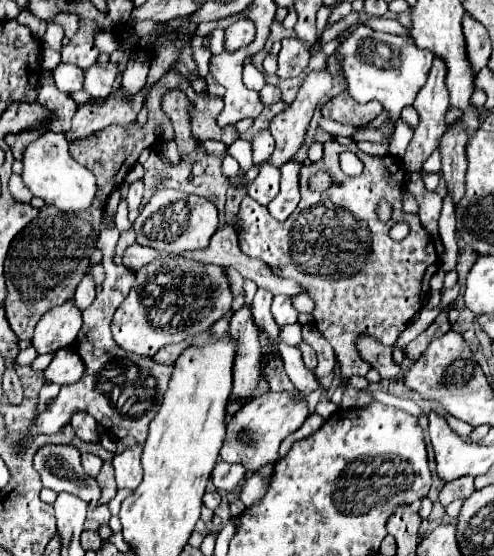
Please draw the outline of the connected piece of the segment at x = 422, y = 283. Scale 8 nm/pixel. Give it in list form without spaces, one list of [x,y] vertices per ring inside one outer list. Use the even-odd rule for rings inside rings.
[[[337,140],[325,142],[325,156],[319,164],[303,166],[301,170],[301,202],[295,208],[295,212],[285,220],[285,222],[275,222],[269,218],[267,208],[261,208],[253,198],[245,196],[239,208],[239,248],[247,256],[263,260],[273,274],[281,278],[291,278],[299,282],[305,292],[313,298],[315,308],[313,308],[313,322],[315,328],[323,334],[323,338],[333,346],[335,356],[341,366],[341,376],[343,384],[347,384],[347,378],[353,374],[365,376],[367,370],[371,368],[367,362],[359,358],[359,352],[355,350],[355,338],[361,338],[361,334],[367,334],[375,340],[379,340],[385,346],[391,346],[399,334],[405,330],[407,322],[419,312],[423,306],[427,294],[429,294],[429,282],[433,274],[439,270],[439,254],[431,242],[429,232],[423,228],[419,214],[405,214],[403,212],[403,190],[405,190],[405,170],[399,164],[395,156],[371,156],[355,148],[355,144],[349,146],[359,160],[363,162],[363,172],[359,176],[347,176],[343,174],[339,166],[339,154],[345,152],[347,146],[339,144]],[[317,172],[327,172],[331,174],[331,186],[323,192],[315,192],[309,186],[311,176]],[[381,200],[387,200],[393,206],[393,214],[387,222],[379,220],[377,216],[377,206]],[[397,220],[407,220],[411,224],[411,234],[395,242],[389,238],[389,228]]]

